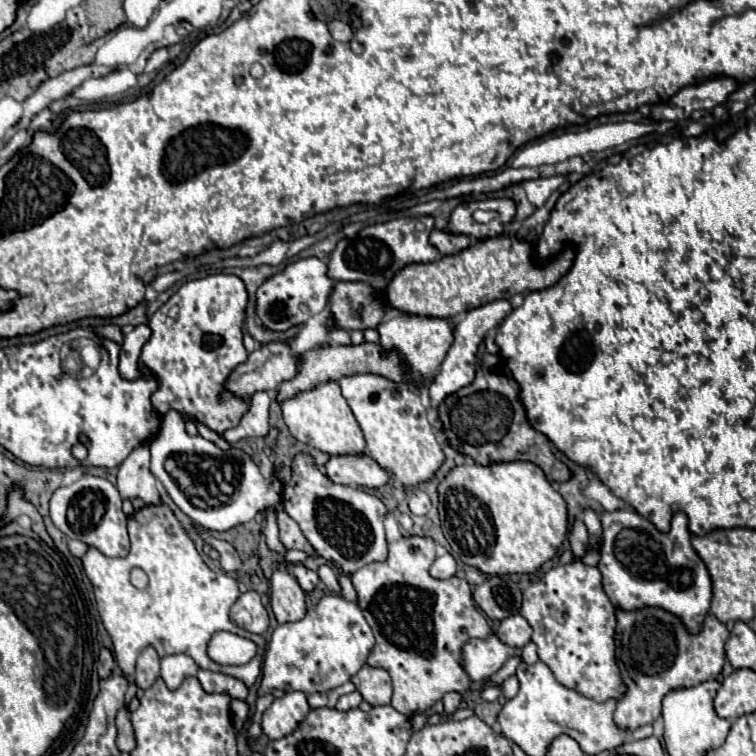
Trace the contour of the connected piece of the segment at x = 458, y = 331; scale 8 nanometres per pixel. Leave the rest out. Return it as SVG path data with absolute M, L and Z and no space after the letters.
M499 299L499 301L491 301L491 303L485 303L481 307L475 307L475 309L469 309L467 315L455 325L455 341L451 345L451 349L447 351L443 363L441 363L441 371L435 375L435 379L431 381L429 385L429 393L431 393L431 405L439 405L443 403L443 399L467 385L473 383L475 379L475 373L477 373L477 351L479 351L479 345L483 343L485 335L489 329L497 327L505 315L509 315L513 309L513 305L505 299Z

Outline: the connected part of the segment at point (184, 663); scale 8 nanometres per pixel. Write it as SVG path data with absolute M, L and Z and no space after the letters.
M169 655L161 659L161 677L169 689L179 687L187 675L197 675L199 667L189 655Z

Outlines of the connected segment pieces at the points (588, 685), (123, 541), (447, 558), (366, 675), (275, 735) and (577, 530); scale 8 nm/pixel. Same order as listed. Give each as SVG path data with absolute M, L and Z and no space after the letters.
M574 559L571 563L557 565L549 569L539 581L531 583L523 591L521 615L529 621L533 629L533 643L537 645L539 659L551 667L559 683L571 687L595 701L607 701L611 697L619 699L623 695L623 681L619 675L619 667L615 663L615 613L609 597L601 587L601 573L597 567L587 567L581 560Z
M83 475L69 487L59 487L51 497L49 517L69 539L79 539L99 549L107 557L125 557L131 549L127 533L127 515L121 509L121 495L113 483L103 477Z
M445 553L441 557L435 559L435 563L431 565L431 575L435 579L449 579L457 573L457 561L453 559L451 553Z
M363 665L357 675L351 677L357 691L371 705L389 705L391 703L391 677L381 667Z
M287 691L283 697L275 699L271 707L263 713L263 733L269 739L281 739L283 735L289 735L303 723L307 713L311 711L307 695L301 691Z
M575 519L573 527L571 527L571 533L569 533L569 545L571 545L571 551L581 559L589 547L589 539L587 539L587 529L583 525L581 519Z

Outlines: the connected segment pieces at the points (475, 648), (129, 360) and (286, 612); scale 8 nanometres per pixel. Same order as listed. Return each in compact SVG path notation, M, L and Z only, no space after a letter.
M491 633L485 639L469 639L463 645L461 665L471 681L481 681L495 675L513 655L515 649Z
M137 325L131 333L125 335L125 341L121 345L121 355L119 355L119 373L125 379L139 377L139 355L149 337L151 337L149 325Z
M285 567L275 569L271 575L271 607L279 623L301 619L307 611L305 591Z

